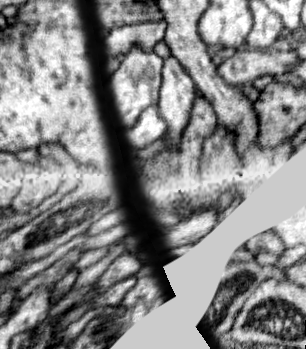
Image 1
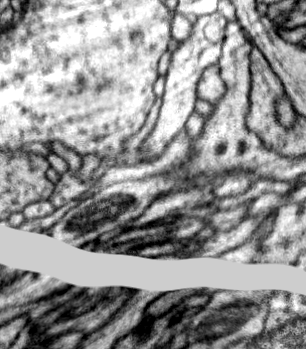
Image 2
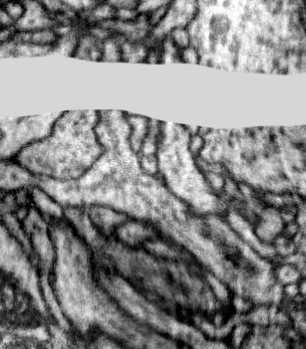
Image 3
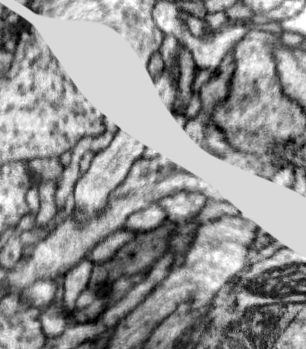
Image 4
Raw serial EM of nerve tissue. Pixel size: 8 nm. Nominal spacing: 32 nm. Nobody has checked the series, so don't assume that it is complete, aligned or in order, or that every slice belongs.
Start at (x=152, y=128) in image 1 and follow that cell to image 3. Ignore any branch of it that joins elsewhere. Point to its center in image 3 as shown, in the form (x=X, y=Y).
(x=140, y=123)

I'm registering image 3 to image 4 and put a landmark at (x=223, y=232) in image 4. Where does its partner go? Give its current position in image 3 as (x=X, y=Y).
(x=72, y=244)

